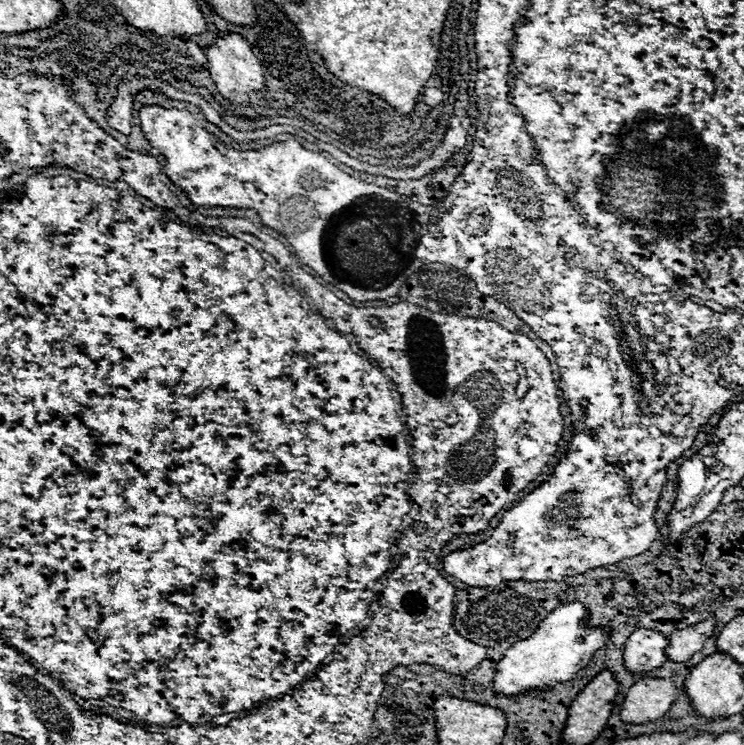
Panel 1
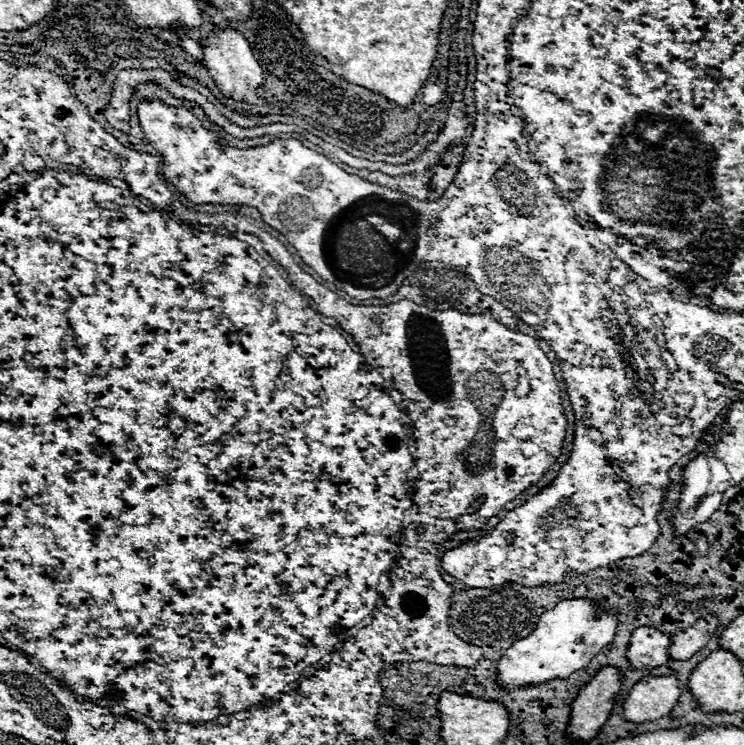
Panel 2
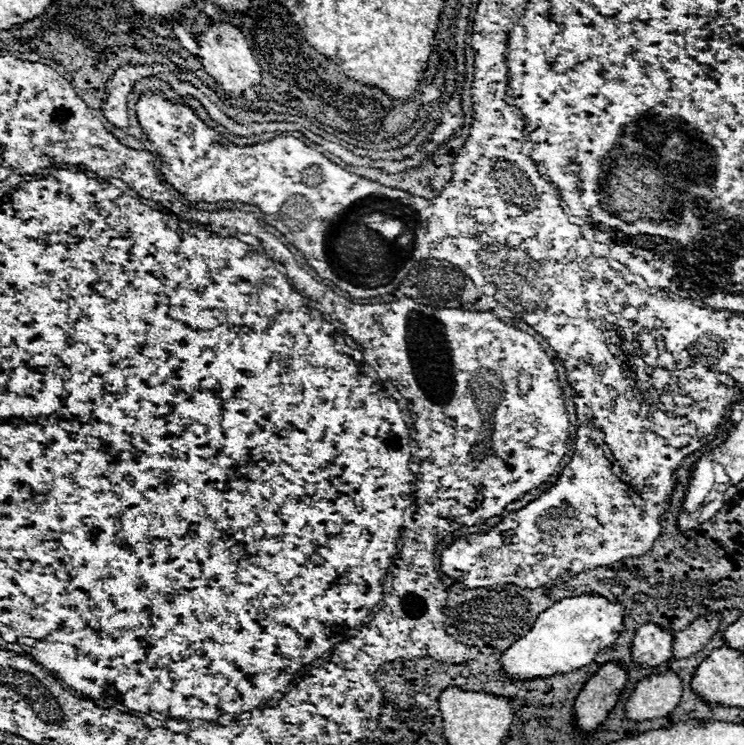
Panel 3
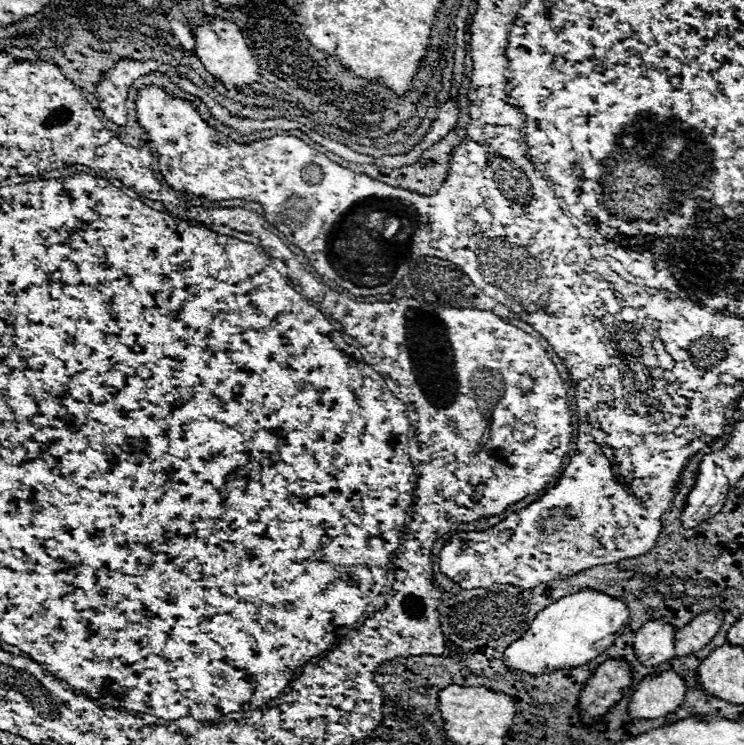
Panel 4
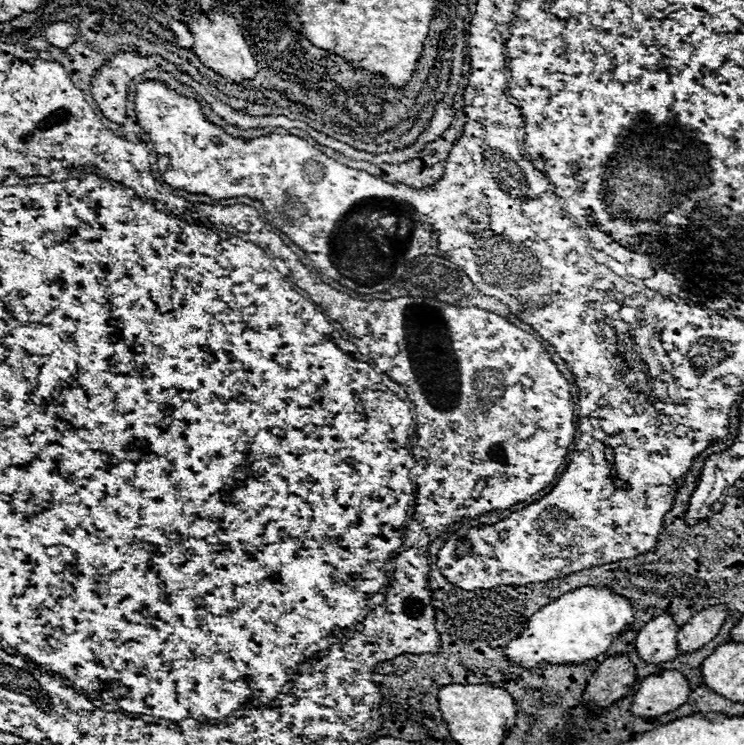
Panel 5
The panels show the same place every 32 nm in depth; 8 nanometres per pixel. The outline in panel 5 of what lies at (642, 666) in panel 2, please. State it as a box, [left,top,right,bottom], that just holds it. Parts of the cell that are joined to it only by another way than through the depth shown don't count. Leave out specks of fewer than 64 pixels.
[636,614,680,664]

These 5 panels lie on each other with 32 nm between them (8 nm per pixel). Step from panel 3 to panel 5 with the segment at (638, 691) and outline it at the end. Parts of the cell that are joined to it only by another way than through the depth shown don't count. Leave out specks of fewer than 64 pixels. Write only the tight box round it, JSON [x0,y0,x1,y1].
[632,670,690,716]

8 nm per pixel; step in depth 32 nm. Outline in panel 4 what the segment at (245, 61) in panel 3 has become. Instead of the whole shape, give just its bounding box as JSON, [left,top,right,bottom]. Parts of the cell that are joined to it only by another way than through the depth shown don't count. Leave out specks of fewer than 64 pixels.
[192,16,258,88]

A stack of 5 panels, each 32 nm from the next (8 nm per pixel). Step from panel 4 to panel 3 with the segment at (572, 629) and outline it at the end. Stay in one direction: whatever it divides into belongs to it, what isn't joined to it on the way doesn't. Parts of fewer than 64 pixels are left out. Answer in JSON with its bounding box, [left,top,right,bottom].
[500,594,624,678]

